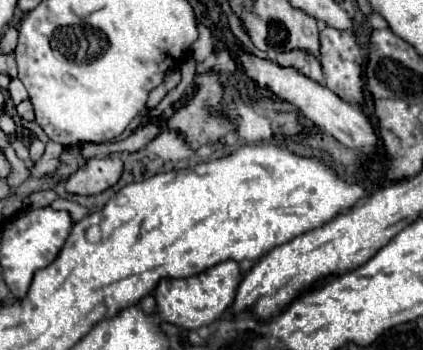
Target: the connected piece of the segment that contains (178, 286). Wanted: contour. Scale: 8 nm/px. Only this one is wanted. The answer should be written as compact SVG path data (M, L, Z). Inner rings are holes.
M235 261L217 263L205 269L203 273L187 277L187 279L163 279L153 293L157 301L157 313L163 321L173 323L177 327L199 329L203 325L213 323L225 313L225 309L233 303L239 283L241 283L241 273Z

